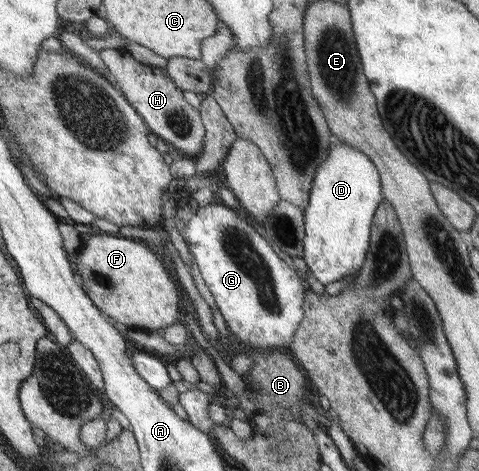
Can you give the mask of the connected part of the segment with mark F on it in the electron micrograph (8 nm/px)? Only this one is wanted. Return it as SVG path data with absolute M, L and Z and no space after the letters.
M98 234L86 241L77 268L96 305L129 329L161 332L178 321L180 297L176 285L168 277L162 261L148 247L121 235Z

